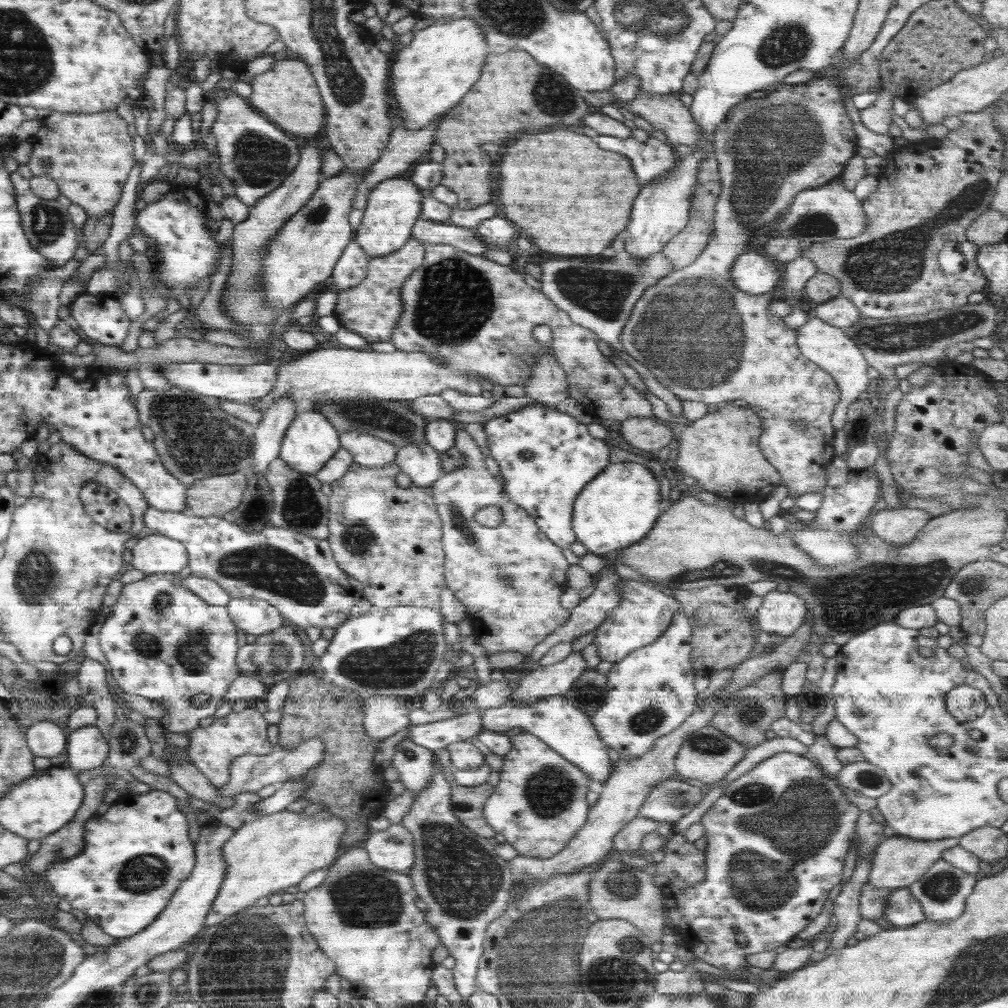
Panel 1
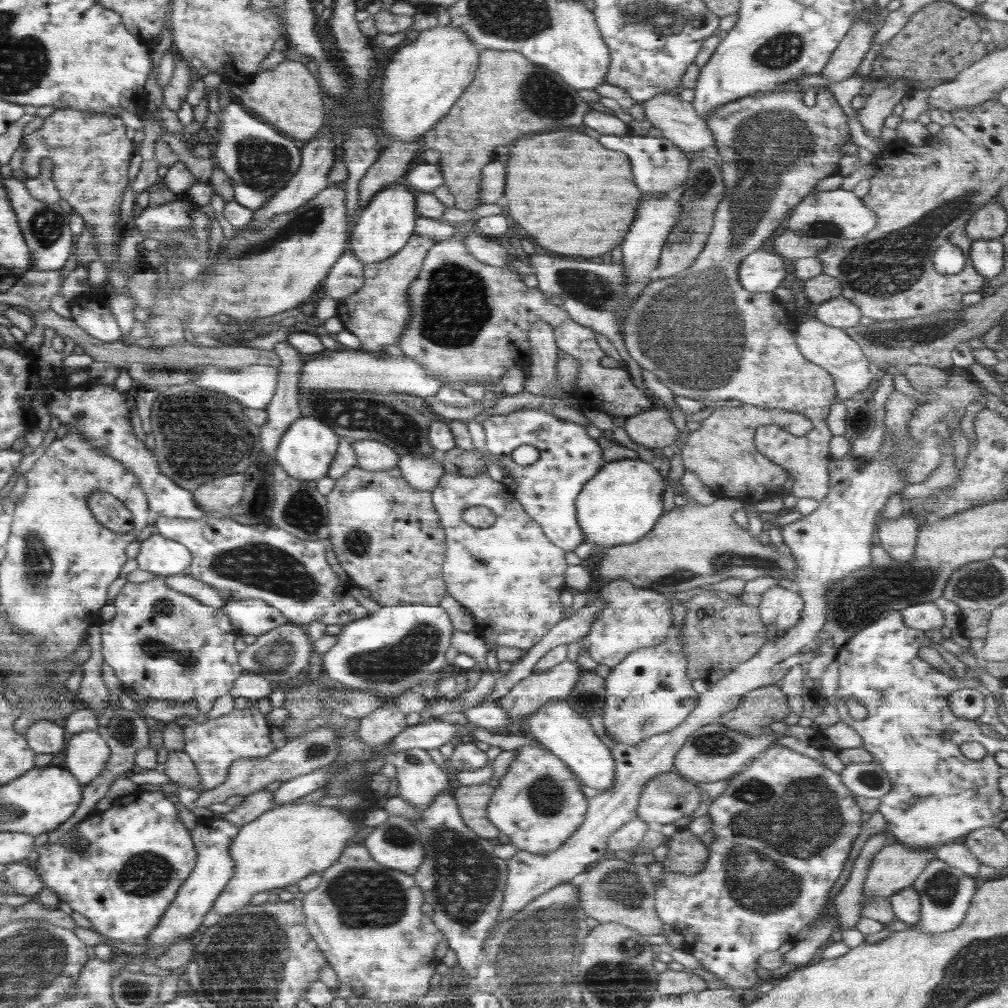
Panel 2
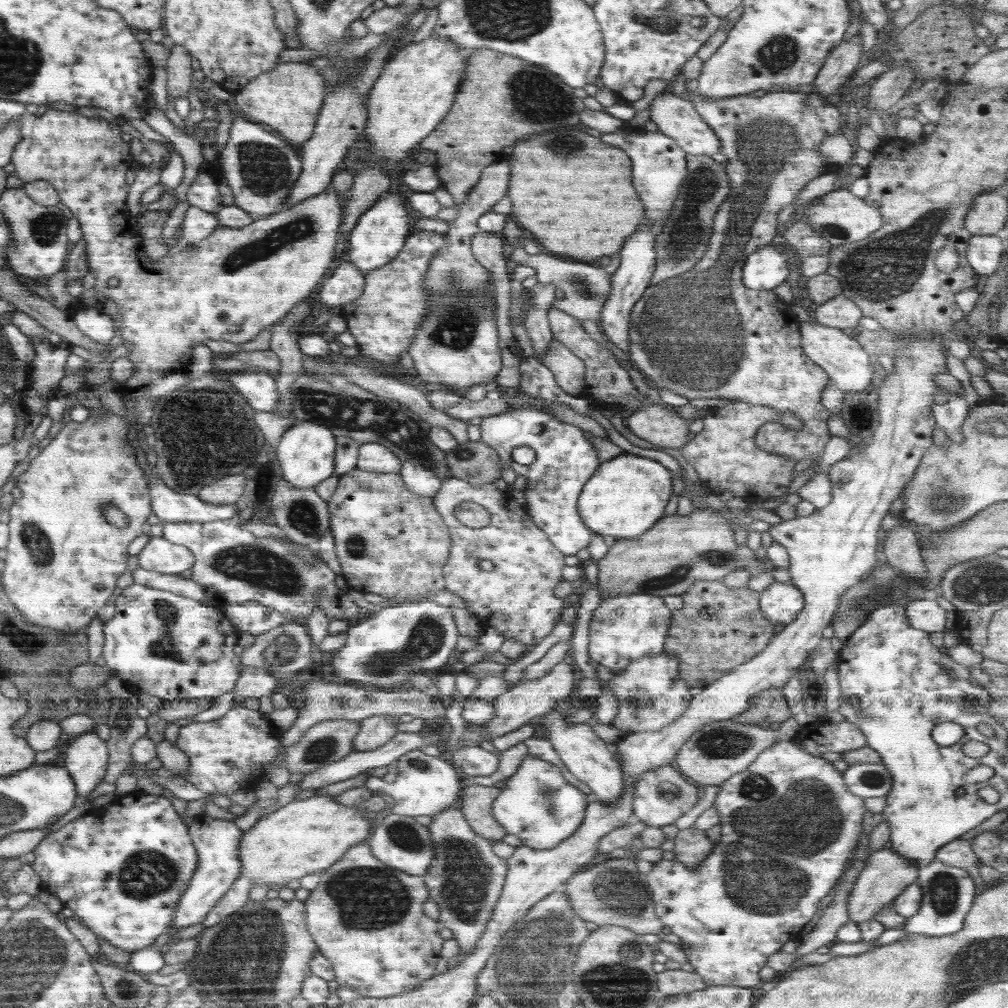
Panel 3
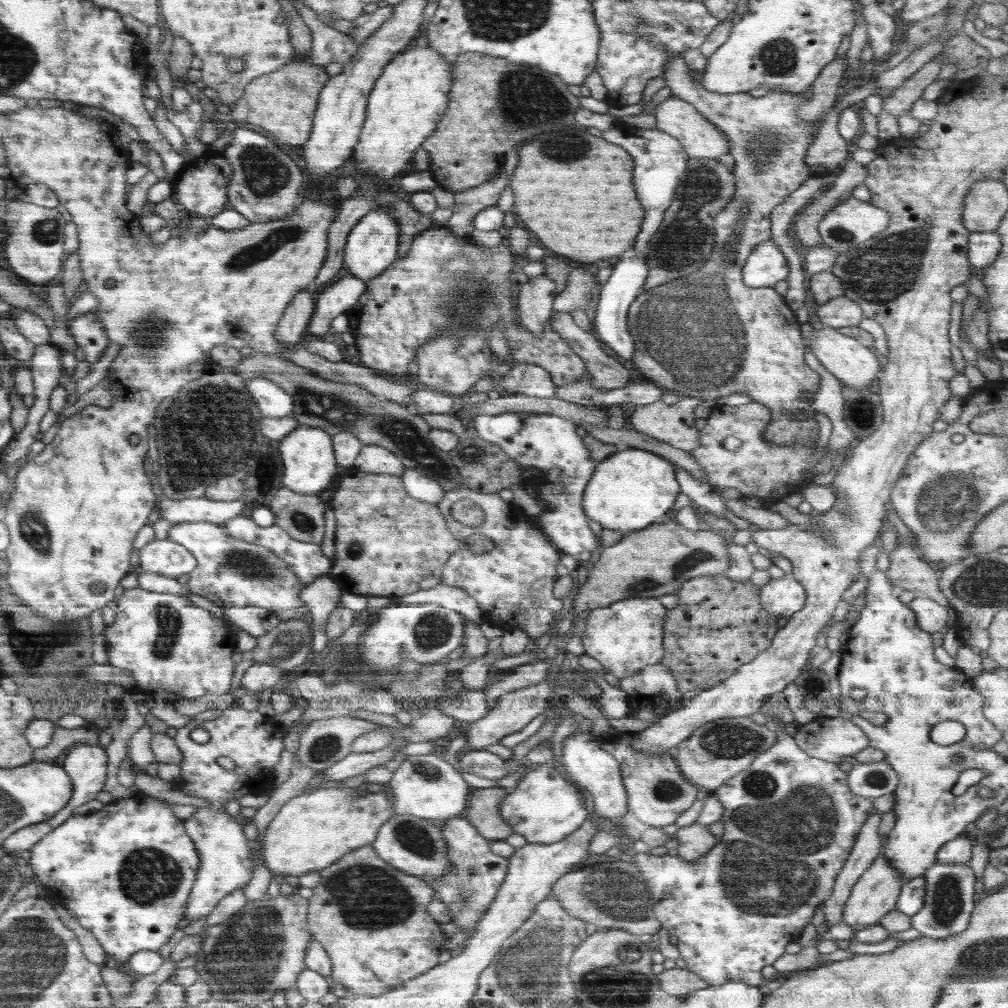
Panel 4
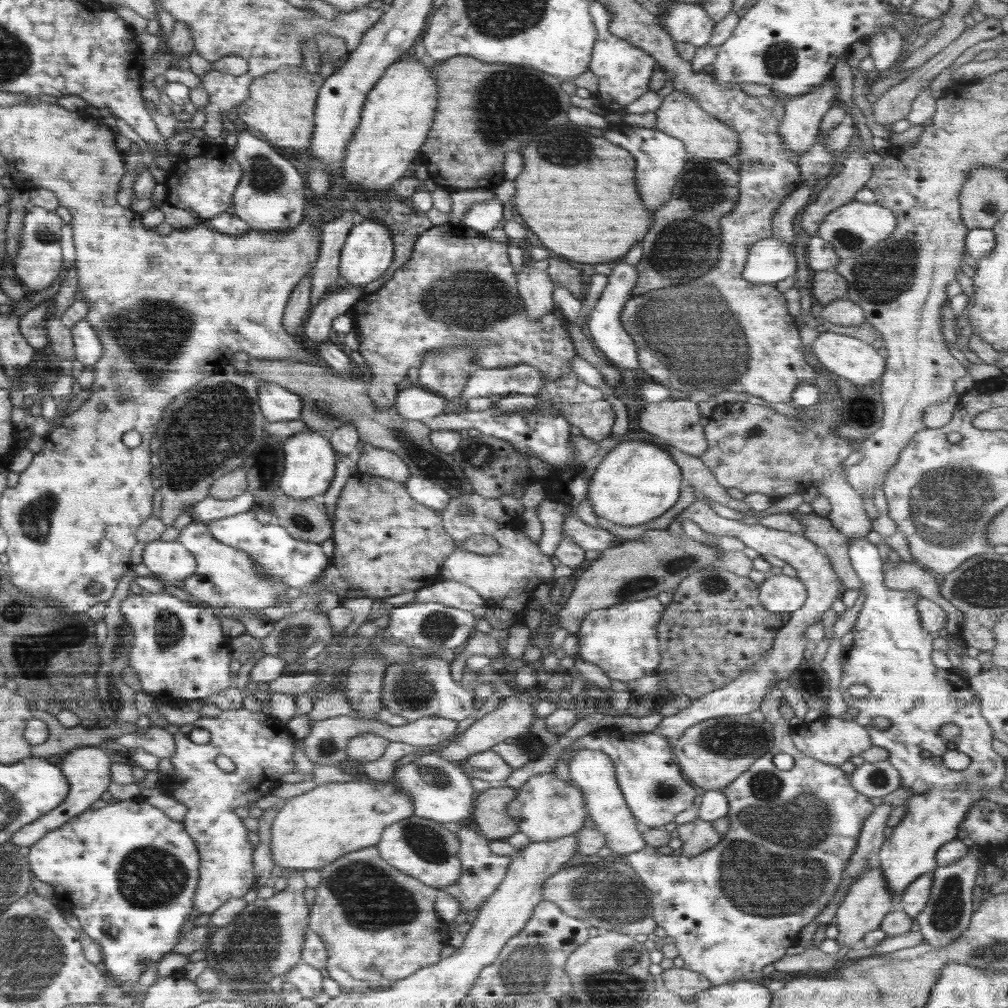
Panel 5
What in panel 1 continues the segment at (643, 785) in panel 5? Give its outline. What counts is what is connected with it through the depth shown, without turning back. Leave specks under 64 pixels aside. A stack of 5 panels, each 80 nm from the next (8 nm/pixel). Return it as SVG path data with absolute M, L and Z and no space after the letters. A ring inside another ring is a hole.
M673 776L652 789L640 807L638 817L673 823L694 809L703 797L702 788L679 781Z

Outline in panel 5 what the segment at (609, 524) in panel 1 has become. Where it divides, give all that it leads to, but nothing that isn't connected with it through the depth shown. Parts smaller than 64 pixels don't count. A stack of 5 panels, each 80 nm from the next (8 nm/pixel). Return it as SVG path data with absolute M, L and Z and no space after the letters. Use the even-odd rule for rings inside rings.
M626 440L618 443L596 467L590 477L587 499L598 518L620 526L634 526L650 522L670 510L680 498L684 484L681 468L665 448L645 440Z

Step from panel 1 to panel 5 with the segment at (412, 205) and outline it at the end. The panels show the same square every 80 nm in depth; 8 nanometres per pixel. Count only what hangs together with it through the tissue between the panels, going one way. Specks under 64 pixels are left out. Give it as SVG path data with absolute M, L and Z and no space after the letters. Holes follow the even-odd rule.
M358 219L341 250L339 266L341 284L350 283L363 288L365 284L380 278L390 268L393 256L394 244L392 244L388 228L374 219Z

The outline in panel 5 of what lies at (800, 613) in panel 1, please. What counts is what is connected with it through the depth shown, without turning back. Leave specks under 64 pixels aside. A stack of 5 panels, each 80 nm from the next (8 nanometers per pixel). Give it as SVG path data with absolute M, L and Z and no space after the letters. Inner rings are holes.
M768 575L759 586L759 600L770 613L792 613L806 601L807 589L798 578L787 575Z

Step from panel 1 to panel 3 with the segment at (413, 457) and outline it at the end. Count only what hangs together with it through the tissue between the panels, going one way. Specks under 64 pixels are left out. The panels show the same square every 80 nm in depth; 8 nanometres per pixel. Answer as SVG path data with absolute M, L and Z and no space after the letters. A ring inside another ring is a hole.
M404 461L398 473L405 487L420 496L429 496L432 499L441 485L439 476L426 465Z

